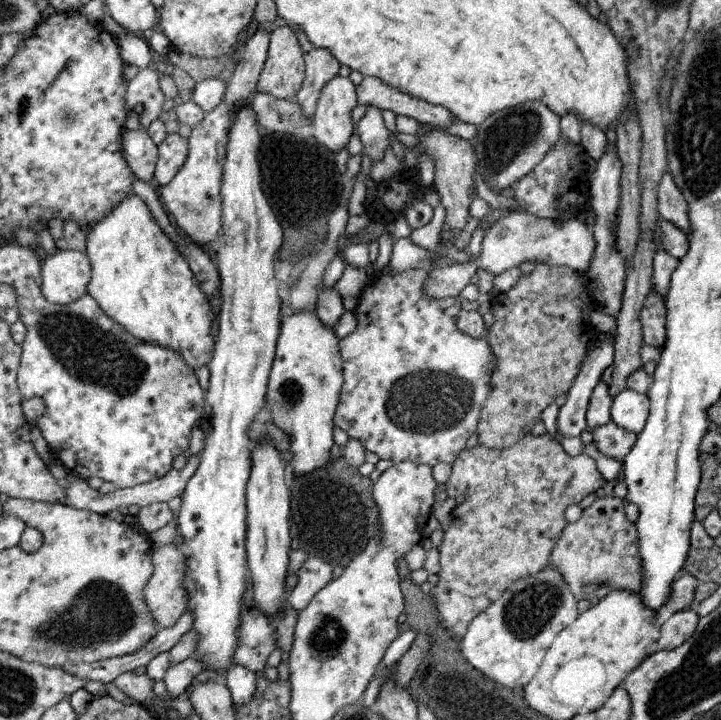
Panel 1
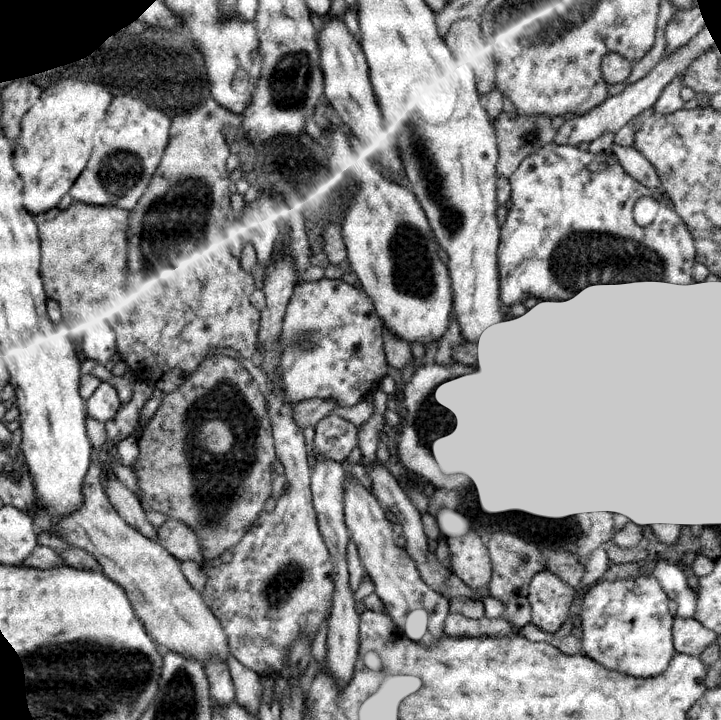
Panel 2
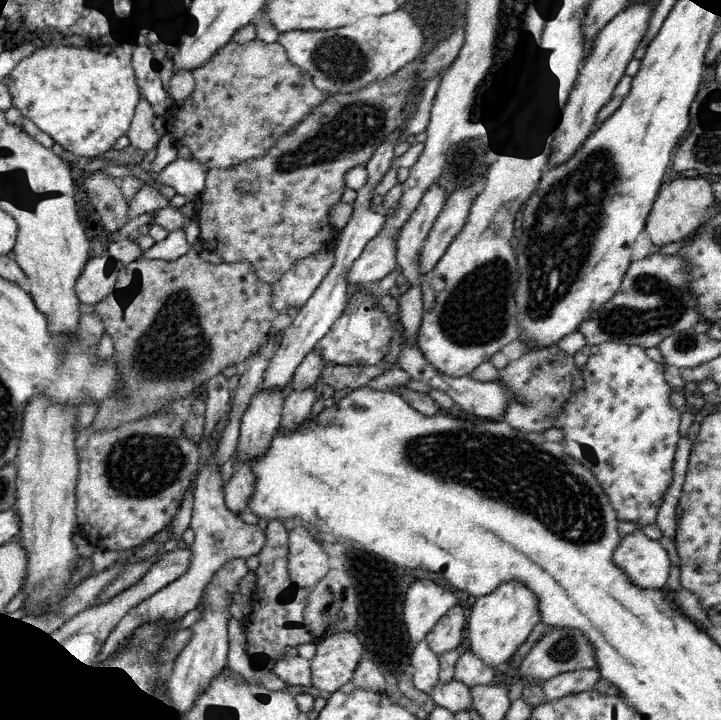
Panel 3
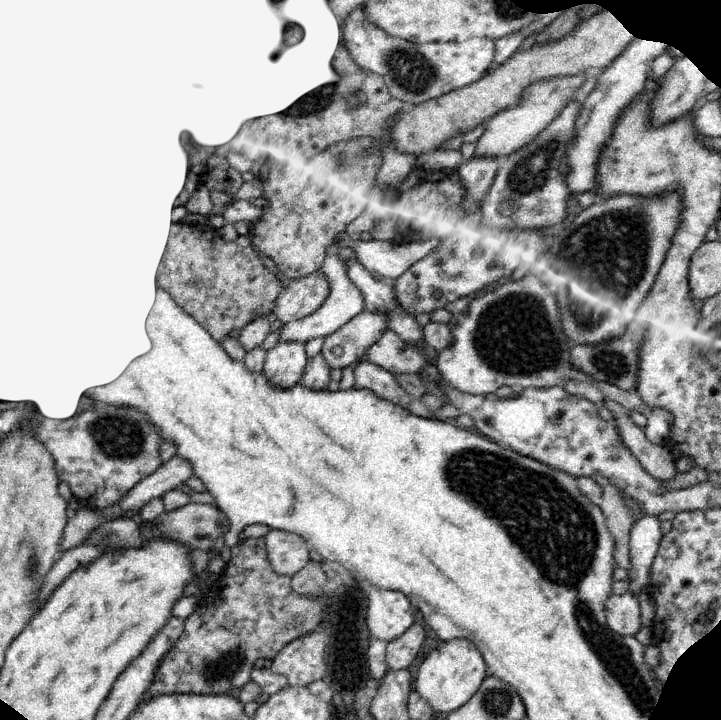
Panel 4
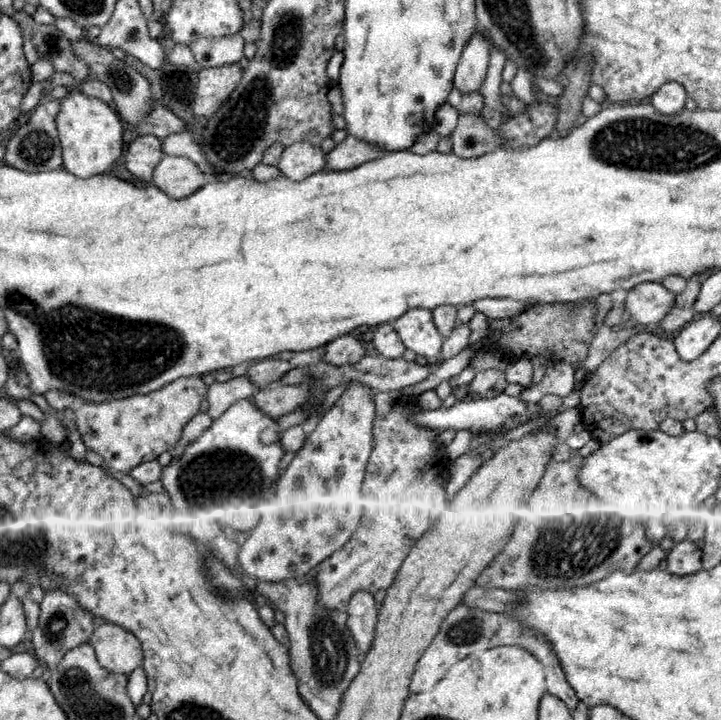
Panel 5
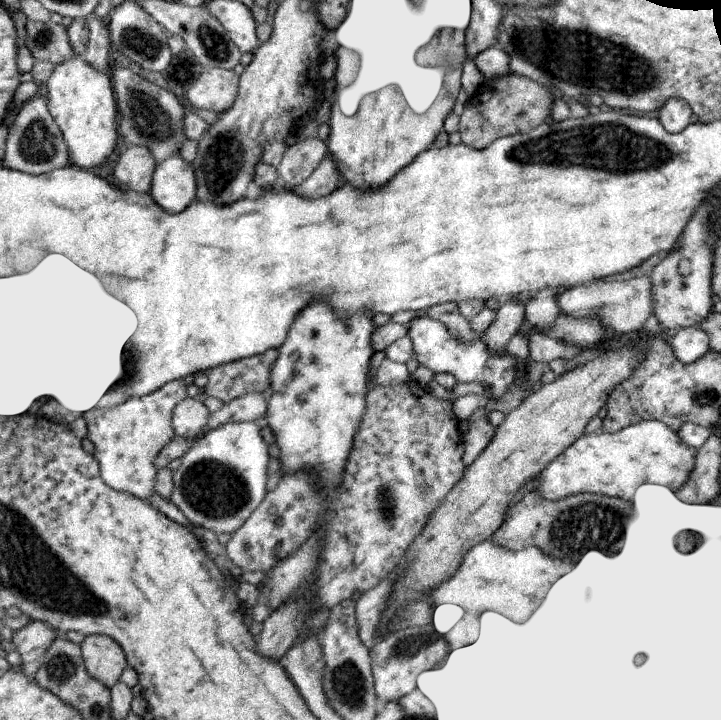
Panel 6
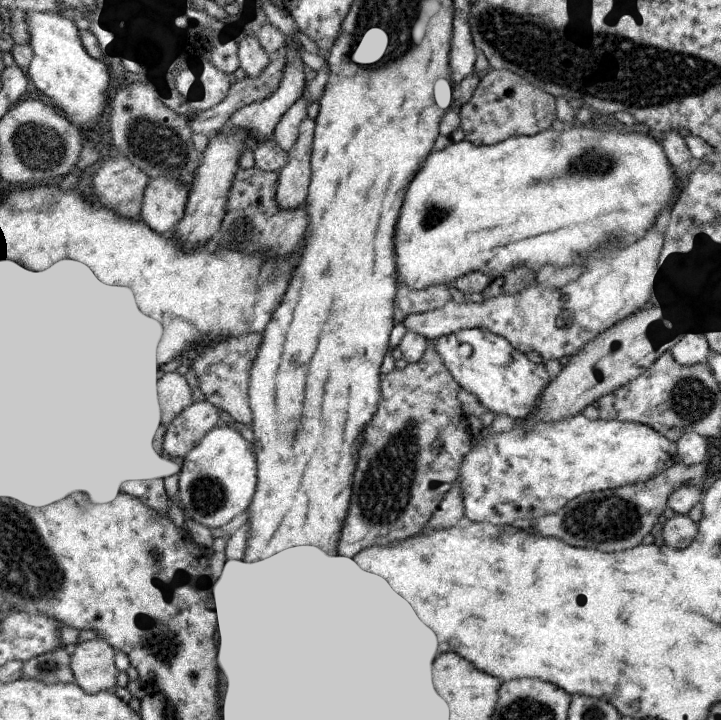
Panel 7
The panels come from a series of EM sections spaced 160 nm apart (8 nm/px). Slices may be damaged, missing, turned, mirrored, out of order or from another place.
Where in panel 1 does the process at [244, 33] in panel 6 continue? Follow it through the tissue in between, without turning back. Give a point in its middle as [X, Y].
[208, 5]

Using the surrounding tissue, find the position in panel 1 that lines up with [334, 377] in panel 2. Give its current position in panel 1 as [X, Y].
[396, 352]

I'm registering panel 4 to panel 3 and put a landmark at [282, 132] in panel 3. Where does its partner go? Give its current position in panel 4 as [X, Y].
[322, 119]

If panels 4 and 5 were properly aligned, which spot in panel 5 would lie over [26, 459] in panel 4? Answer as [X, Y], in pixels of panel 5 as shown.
[573, 83]

